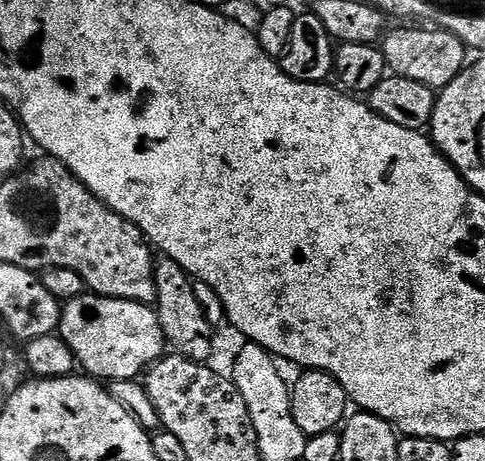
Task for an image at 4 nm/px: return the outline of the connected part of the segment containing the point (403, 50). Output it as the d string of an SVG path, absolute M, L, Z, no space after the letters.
M398 25L395 31L387 30L380 46L386 58L387 68L400 77L408 77L412 81L420 81L420 85L428 85L435 89L447 87L461 71L468 66L468 48L460 37L450 31L435 29L430 25Z

